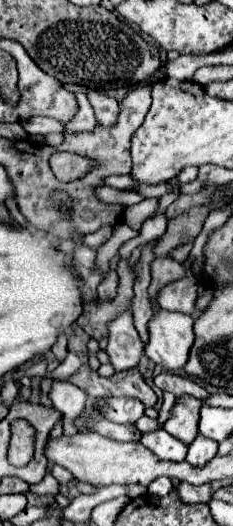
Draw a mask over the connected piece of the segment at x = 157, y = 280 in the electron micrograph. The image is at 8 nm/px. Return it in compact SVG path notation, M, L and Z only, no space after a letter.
M155 257L153 263L151 263L151 287L149 287L149 293L151 293L151 299L155 303L155 297L157 297L157 291L171 283L171 281L177 281L179 277L183 277L185 273L185 267L183 263L171 259L171 257Z

